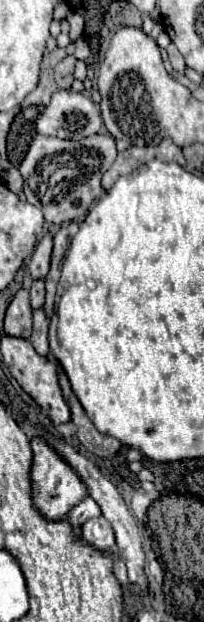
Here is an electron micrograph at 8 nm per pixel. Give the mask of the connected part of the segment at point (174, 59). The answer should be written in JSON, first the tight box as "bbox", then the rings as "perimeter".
{"bbox":[167,42,185,74],"perimeter":[[[173,42],[167,46],[167,54],[169,54],[171,66],[173,66],[179,74],[183,74],[183,70],[185,70],[185,60],[183,60],[183,56],[179,54],[179,50],[177,50],[177,46],[175,46]]]}

